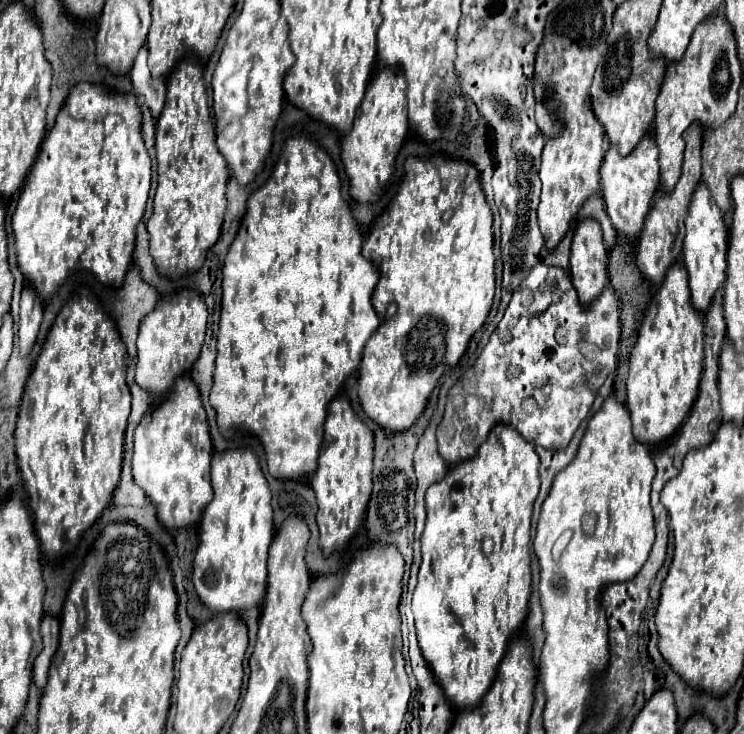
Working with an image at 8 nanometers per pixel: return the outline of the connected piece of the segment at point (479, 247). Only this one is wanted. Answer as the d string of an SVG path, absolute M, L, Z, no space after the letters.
M433 156L429 160L421 160L421 158L407 158L405 160L405 174L403 180L399 184L399 190L393 198L393 202L383 210L381 216L375 218L375 222L371 224L371 230L367 234L367 240L363 244L363 256L373 262L379 268L379 284L373 292L373 308L381 320L381 324L377 326L377 330L371 334L371 338L365 344L363 350L363 358L361 358L361 368L359 368L359 400L361 406L365 410L365 414L377 422L379 426L383 426L389 432L403 432L409 426L415 424L415 420L421 416L429 394L433 392L433 388L437 386L439 378L453 368L459 358L463 356L469 338L483 326L491 304L493 304L493 296L495 296L495 256L493 256L493 216L489 210L489 204L485 200L483 188L481 188L481 178L477 168L473 168L471 162L465 160L451 160L445 156Z

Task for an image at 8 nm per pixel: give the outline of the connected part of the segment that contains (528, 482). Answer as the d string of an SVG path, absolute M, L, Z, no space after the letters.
M495 424L493 432L489 432L485 444L481 444L477 456L473 460L465 460L457 466L453 466L445 478L437 484L431 484L427 494L425 494L425 510L427 510L427 520L425 520L425 530L421 536L421 568L419 568L419 582L413 594L413 614L415 614L415 628L417 628L417 638L421 652L425 660L429 662L435 678L439 680L441 688L445 690L445 696L449 698L451 704L459 708L475 708L485 692L489 690L489 684L493 684L493 676L497 674L499 662L505 656L507 642L511 636L515 636L521 628L521 622L527 616L527 604L531 596L531 558L529 558L529 530L531 530L531 512L533 512L533 502L539 494L539 458L535 454L535 446L531 446L527 440L523 440L513 428L507 424Z

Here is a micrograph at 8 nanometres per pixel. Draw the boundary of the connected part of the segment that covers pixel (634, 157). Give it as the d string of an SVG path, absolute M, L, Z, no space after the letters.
M645 134L641 142L629 152L621 156L617 146L611 144L605 152L605 160L601 164L601 196L605 200L607 214L615 226L615 230L627 238L635 238L641 228L645 214L651 208L653 196L659 188L659 152L651 134Z

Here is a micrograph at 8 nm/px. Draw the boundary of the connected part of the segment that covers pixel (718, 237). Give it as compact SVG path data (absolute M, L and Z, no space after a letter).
M699 184L691 196L689 212L685 218L685 242L683 242L683 264L689 274L689 288L691 288L691 302L697 310L705 312L717 288L725 282L725 254L727 254L727 228L723 222L723 214L717 208L709 188Z

